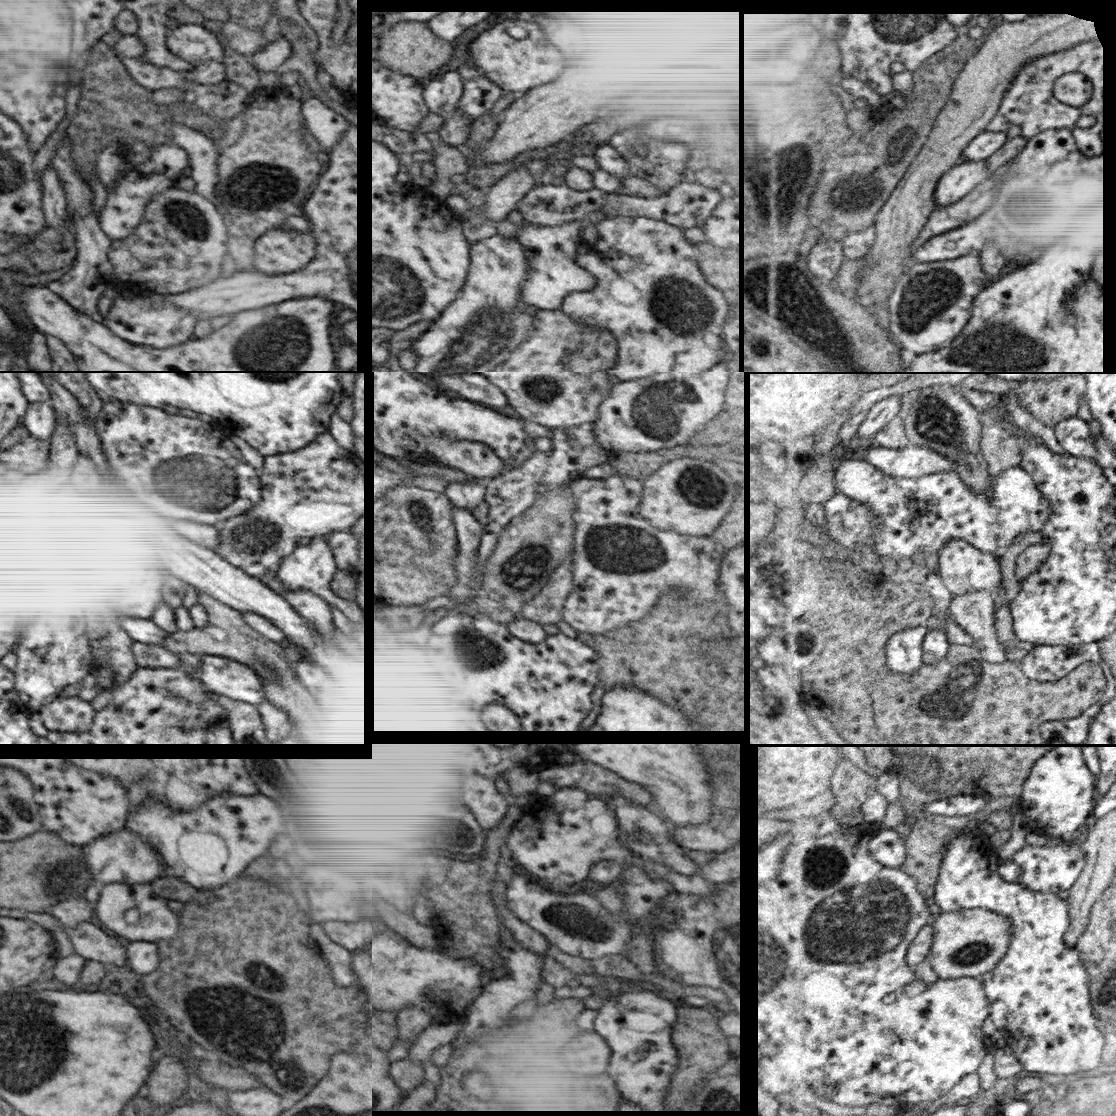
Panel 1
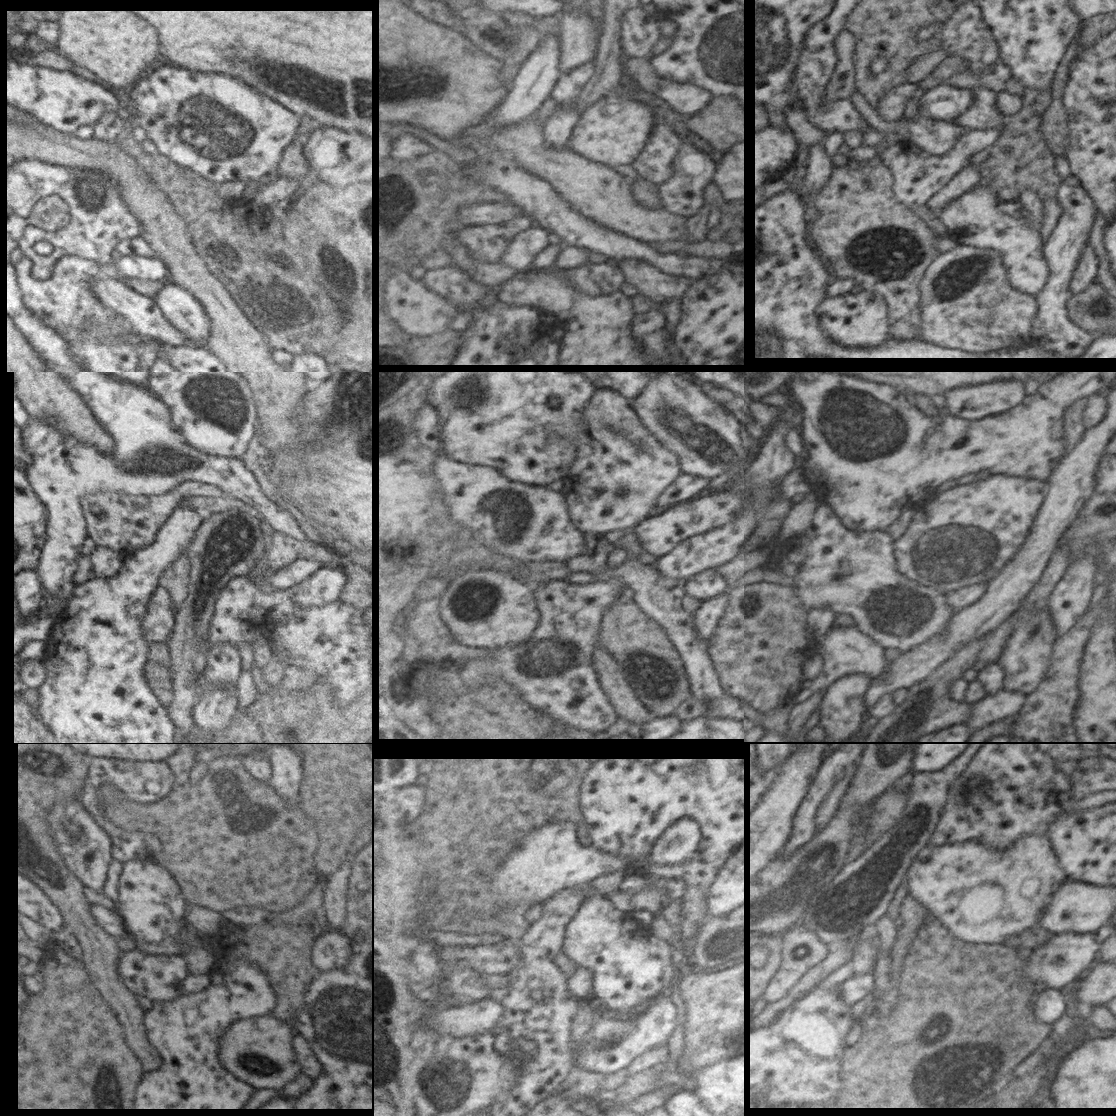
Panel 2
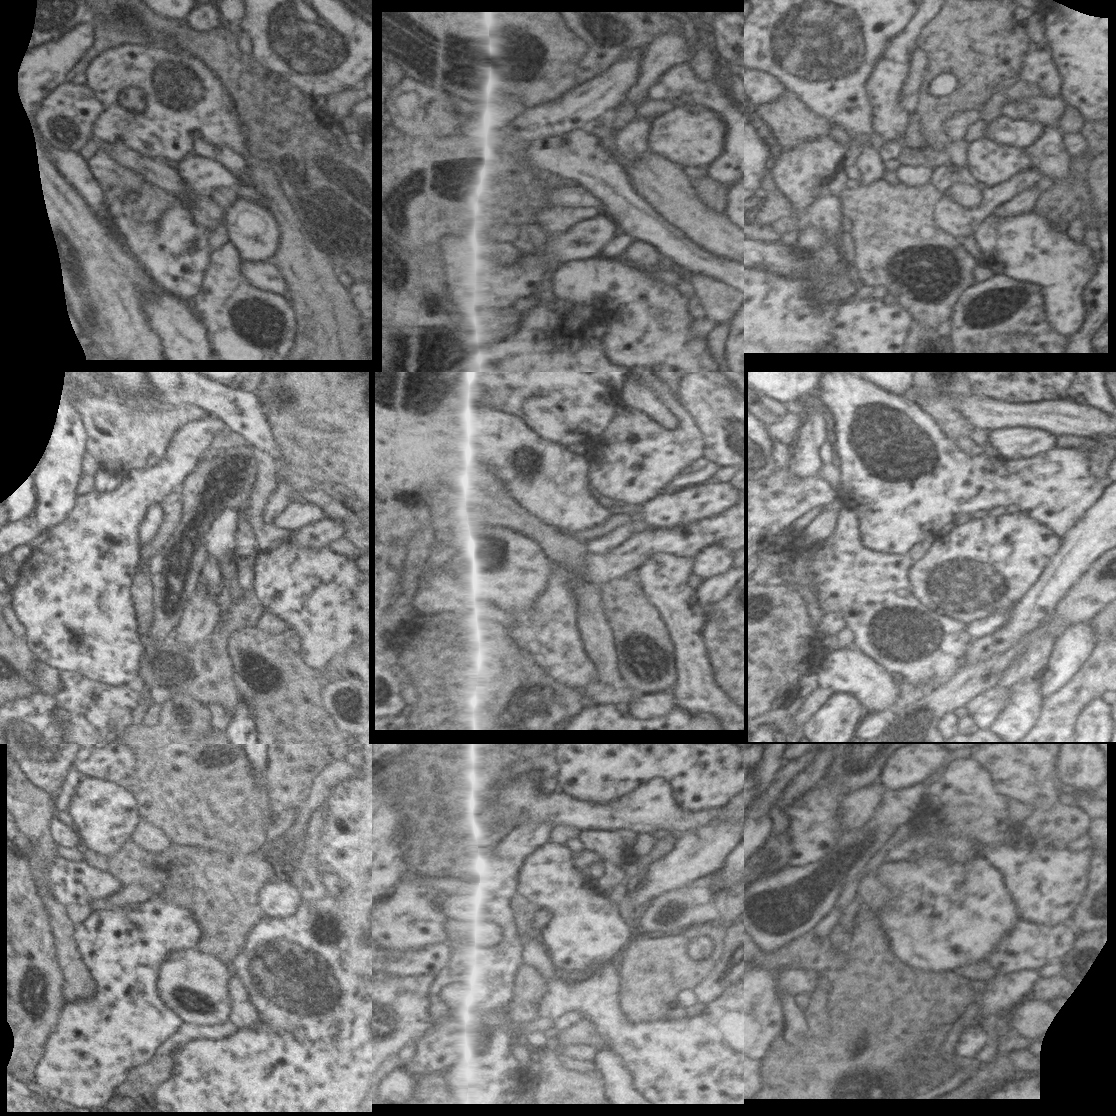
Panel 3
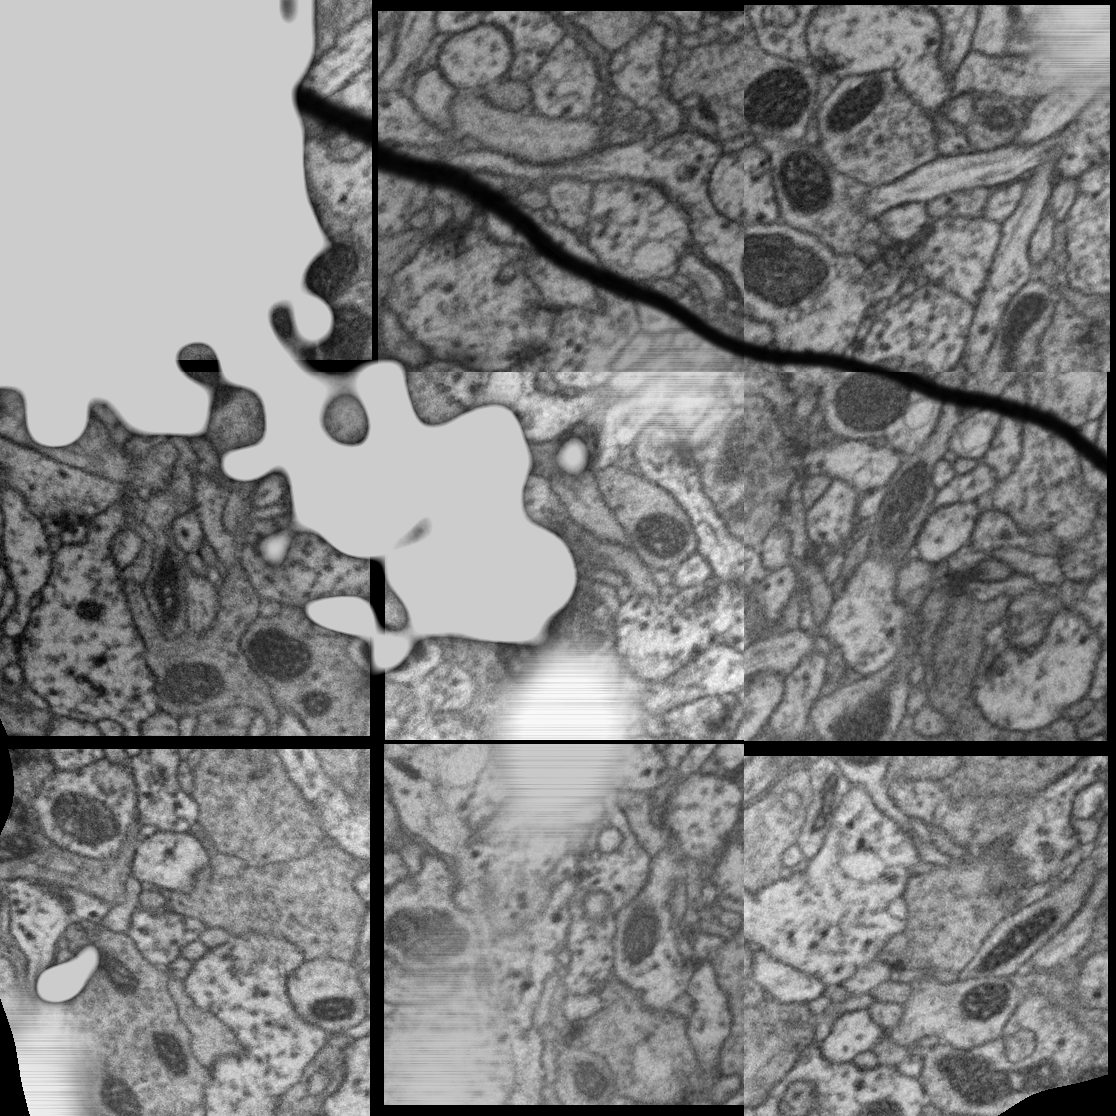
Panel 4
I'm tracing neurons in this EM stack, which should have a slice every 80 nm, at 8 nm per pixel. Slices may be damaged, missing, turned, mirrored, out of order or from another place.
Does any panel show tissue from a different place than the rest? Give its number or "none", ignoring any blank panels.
none

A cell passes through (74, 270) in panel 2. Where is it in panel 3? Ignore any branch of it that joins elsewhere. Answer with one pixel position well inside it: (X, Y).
(105, 171)

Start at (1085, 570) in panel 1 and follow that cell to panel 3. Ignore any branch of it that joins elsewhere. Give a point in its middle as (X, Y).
(73, 595)

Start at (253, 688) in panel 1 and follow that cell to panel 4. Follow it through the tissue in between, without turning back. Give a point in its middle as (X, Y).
(948, 529)

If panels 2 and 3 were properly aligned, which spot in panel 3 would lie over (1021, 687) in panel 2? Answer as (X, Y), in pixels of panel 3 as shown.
(1012, 728)

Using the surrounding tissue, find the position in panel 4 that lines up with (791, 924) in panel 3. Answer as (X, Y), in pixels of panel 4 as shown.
(877, 734)

